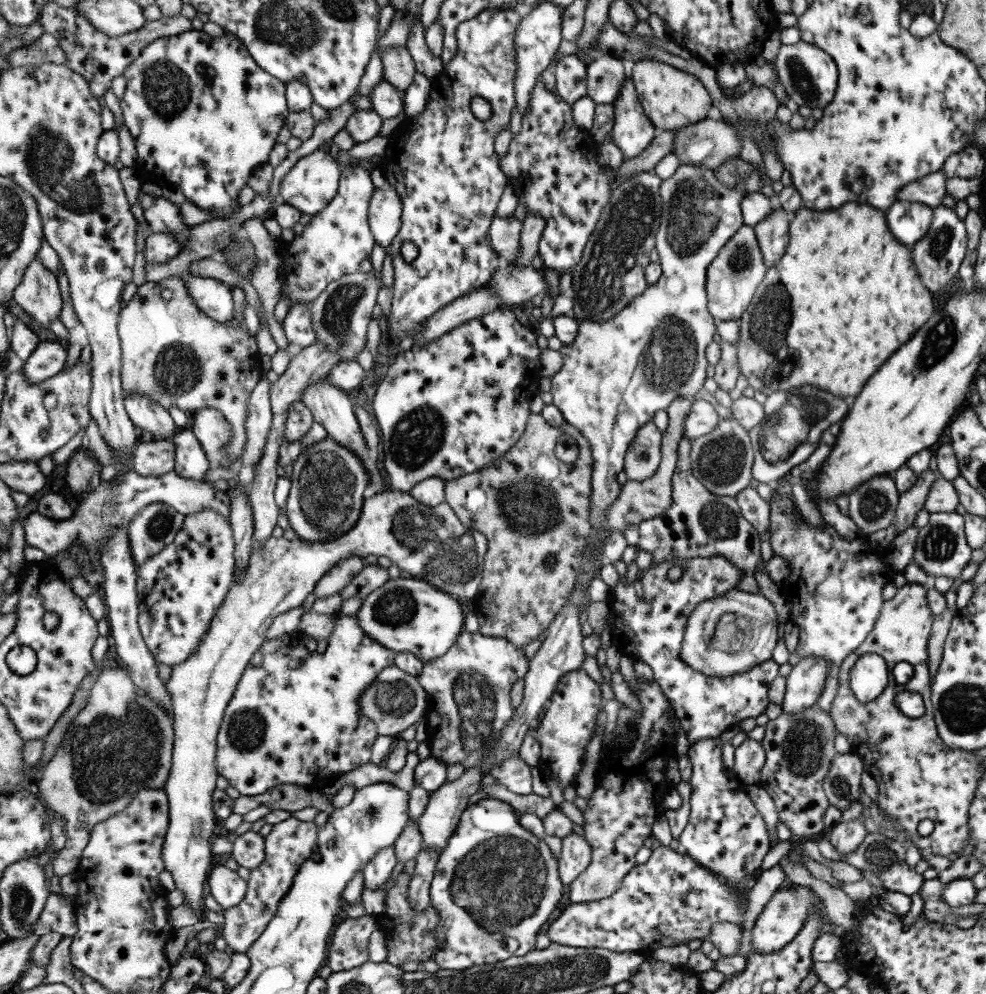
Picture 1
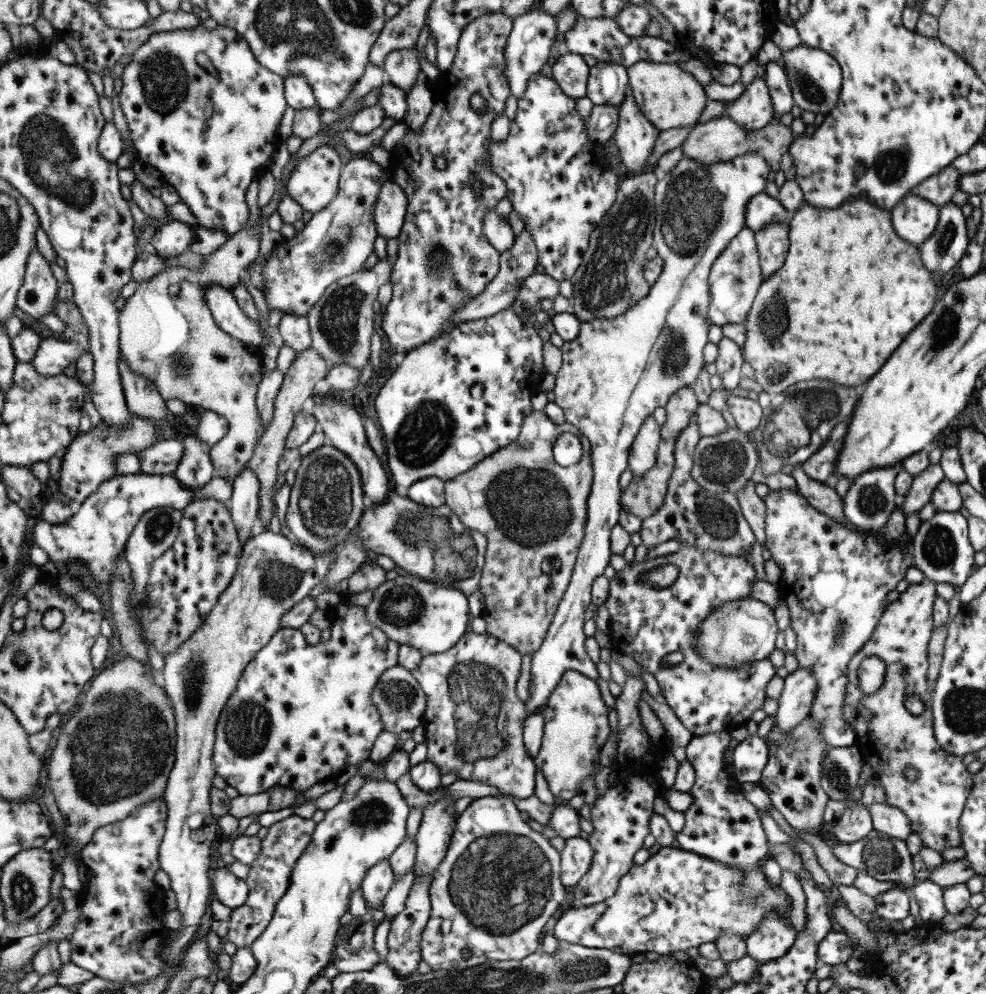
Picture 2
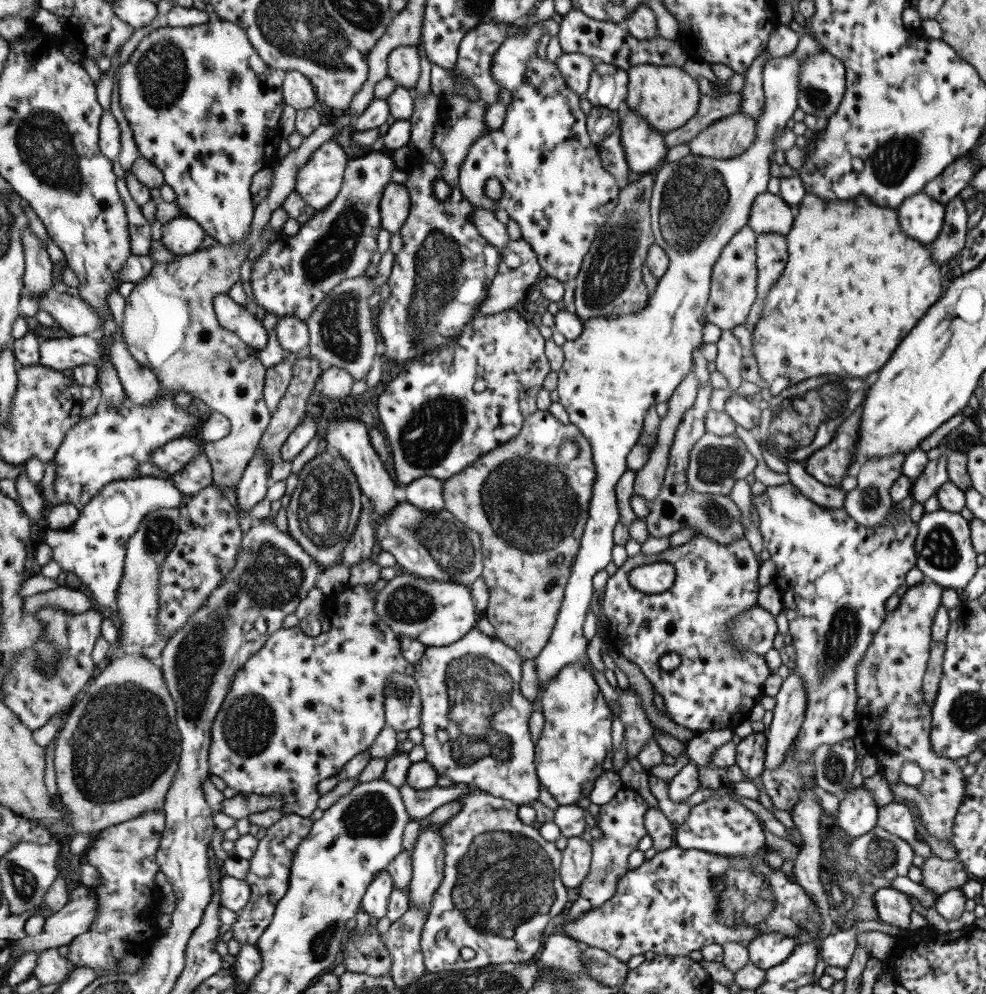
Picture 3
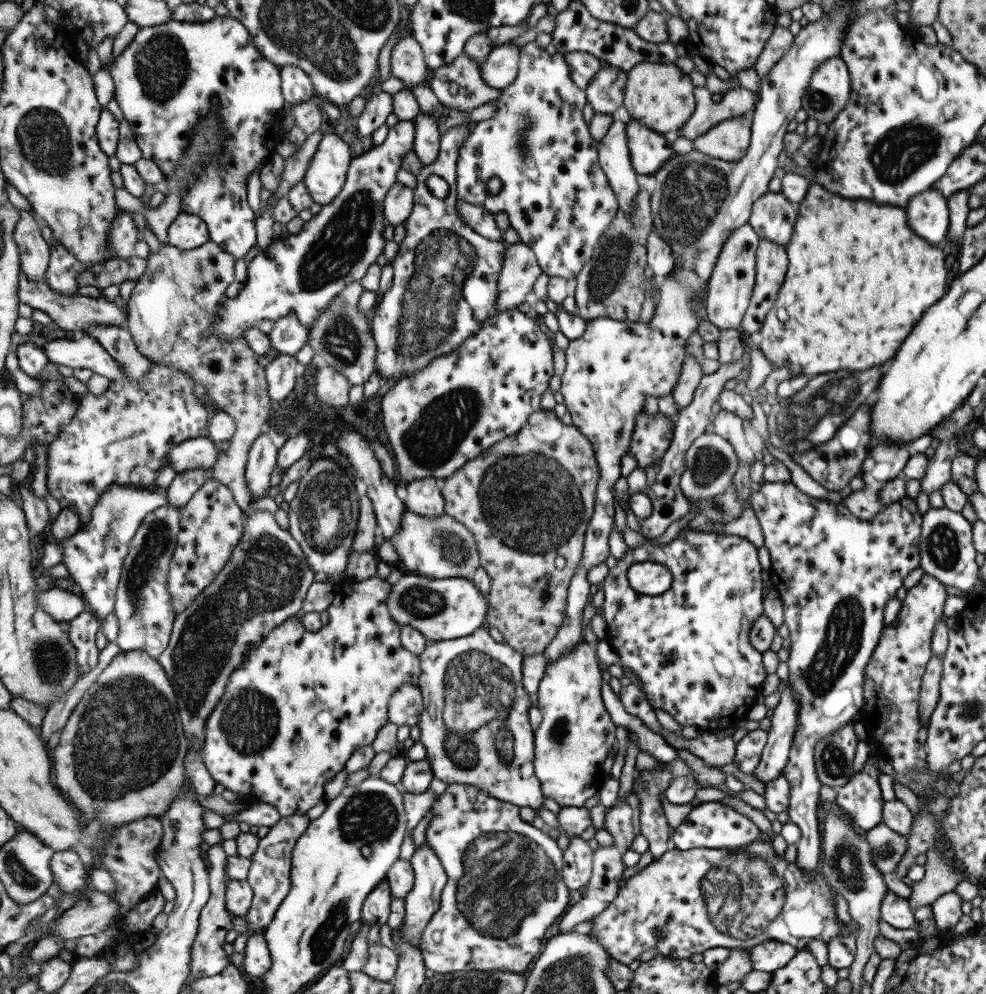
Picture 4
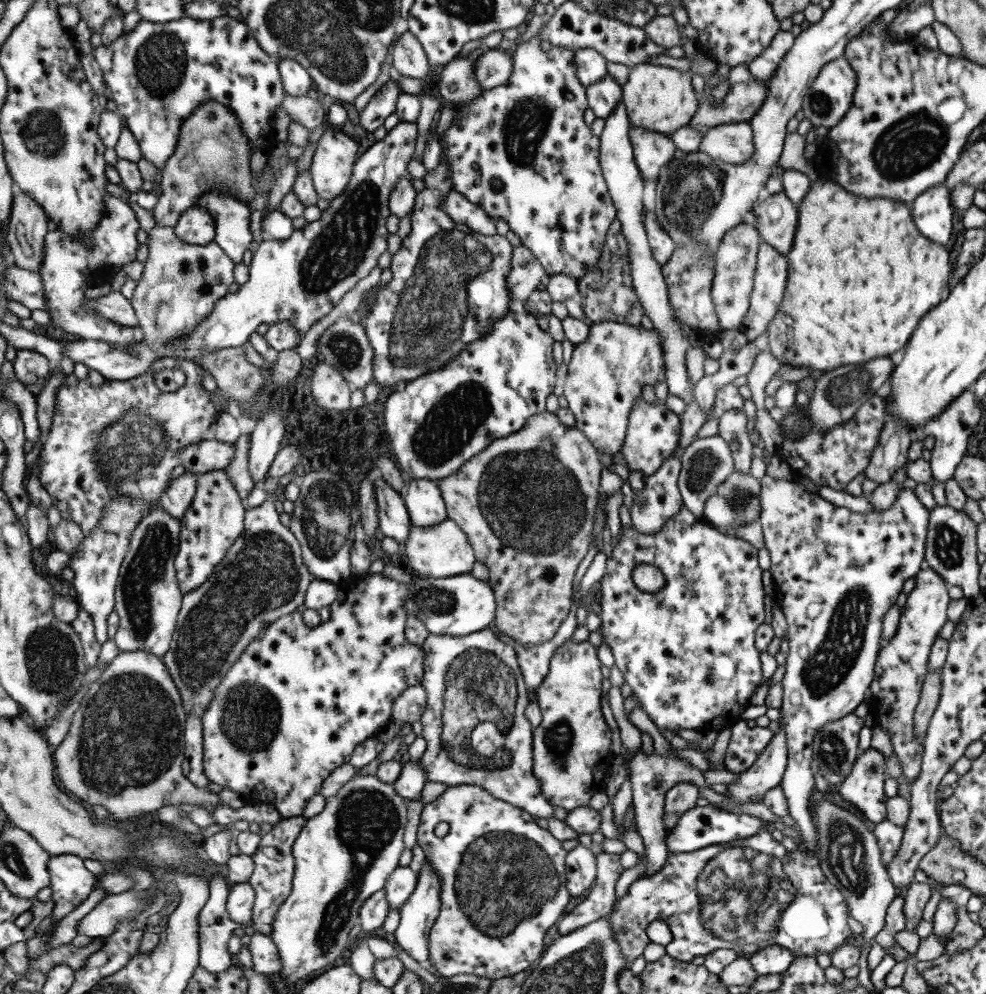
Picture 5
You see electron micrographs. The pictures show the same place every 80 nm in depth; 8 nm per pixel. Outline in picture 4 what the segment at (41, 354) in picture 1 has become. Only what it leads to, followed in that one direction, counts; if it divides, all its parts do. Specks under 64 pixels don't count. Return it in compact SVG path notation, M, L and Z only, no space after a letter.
M75 335L70 339L50 341L45 352L50 362L73 368L89 368L110 381L125 378L122 366L101 342L91 336Z

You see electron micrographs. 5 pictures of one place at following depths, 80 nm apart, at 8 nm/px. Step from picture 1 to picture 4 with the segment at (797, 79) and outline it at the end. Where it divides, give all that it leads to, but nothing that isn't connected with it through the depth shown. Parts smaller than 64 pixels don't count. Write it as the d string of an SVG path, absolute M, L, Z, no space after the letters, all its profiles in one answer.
M838 57L827 58L813 70L809 86L801 98L801 109L807 118L828 126L841 108L845 108L850 90L849 72L844 62Z

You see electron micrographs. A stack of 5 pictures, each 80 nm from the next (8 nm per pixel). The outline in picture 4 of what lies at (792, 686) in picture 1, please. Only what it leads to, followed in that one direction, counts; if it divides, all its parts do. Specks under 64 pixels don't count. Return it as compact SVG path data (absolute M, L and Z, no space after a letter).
M788 683L779 694L779 702L772 709L766 743L760 754L758 767L751 772L763 784L776 779L788 759L788 750L796 729L799 703Z

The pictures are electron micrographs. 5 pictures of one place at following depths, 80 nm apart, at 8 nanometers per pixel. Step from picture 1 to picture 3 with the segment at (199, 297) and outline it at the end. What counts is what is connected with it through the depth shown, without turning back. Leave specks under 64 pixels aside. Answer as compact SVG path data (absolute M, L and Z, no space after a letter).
M227 293L215 298L215 307L220 323L231 332L235 331L247 345L263 350L269 342L269 332L265 330L260 318L256 318L241 304L237 304Z

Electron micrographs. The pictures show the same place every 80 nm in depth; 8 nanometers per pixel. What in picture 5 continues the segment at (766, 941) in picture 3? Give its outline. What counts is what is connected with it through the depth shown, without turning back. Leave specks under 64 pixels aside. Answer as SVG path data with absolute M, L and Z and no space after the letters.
M779 945L760 947L747 956L757 975L781 974L794 959L794 954Z

